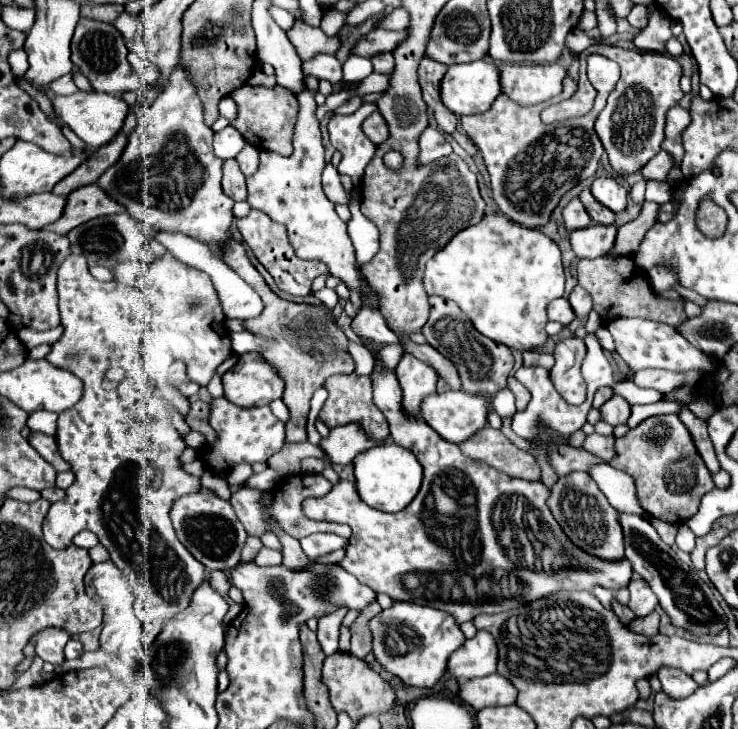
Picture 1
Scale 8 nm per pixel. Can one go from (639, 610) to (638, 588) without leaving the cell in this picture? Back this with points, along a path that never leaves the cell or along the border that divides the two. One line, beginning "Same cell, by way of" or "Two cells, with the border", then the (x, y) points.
Same cell, by way of (636, 598)

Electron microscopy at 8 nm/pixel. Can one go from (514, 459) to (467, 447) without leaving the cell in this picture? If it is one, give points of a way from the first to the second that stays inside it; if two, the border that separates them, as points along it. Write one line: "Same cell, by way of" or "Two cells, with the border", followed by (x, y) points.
Same cell, by way of (490, 449)

